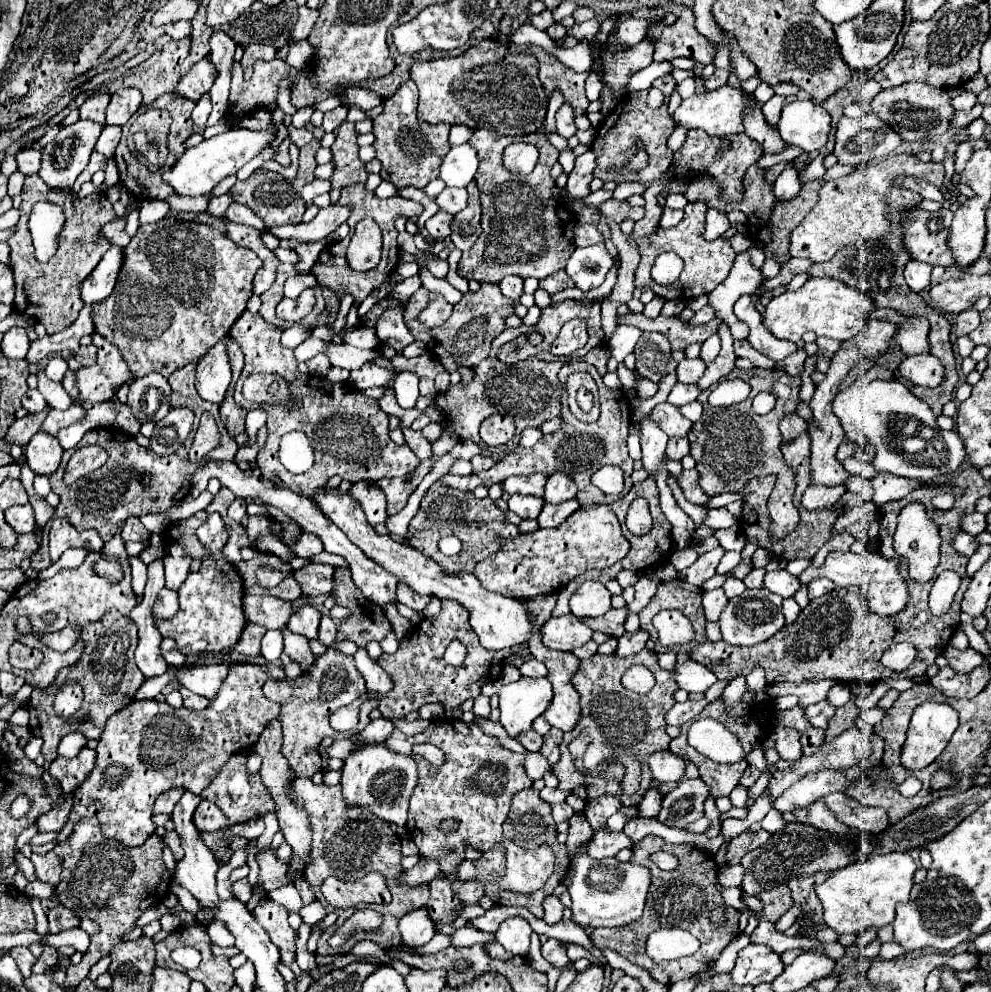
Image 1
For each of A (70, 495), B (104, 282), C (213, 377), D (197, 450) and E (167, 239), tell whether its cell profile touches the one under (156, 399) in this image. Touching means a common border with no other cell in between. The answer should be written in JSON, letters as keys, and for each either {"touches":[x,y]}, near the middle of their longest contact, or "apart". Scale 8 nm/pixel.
{"A":{"touches":[170,393]},"B":"apart","C":"apart","D":"apart","E":{"touches":[150,373]}}

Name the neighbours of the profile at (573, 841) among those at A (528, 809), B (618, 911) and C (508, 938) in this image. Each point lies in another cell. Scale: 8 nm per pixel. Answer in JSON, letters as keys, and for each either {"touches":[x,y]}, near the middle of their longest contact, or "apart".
{"A":{"touches":[567,852]},"B":{"touches":[575,850]},"C":"apart"}

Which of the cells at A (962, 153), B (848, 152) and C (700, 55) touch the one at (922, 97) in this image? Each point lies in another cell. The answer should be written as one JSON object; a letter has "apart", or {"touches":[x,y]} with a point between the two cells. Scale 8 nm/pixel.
{"A":"apart","B":{"touches":[887,124]},"C":"apart"}

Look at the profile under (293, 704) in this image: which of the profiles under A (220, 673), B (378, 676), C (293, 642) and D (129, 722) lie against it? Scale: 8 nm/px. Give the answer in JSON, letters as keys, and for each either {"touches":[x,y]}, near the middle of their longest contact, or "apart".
{"A":"apart","B":{"touches":[359,672]},"C":{"touches":[310,667]},"D":{"touches":[272,699]}}

